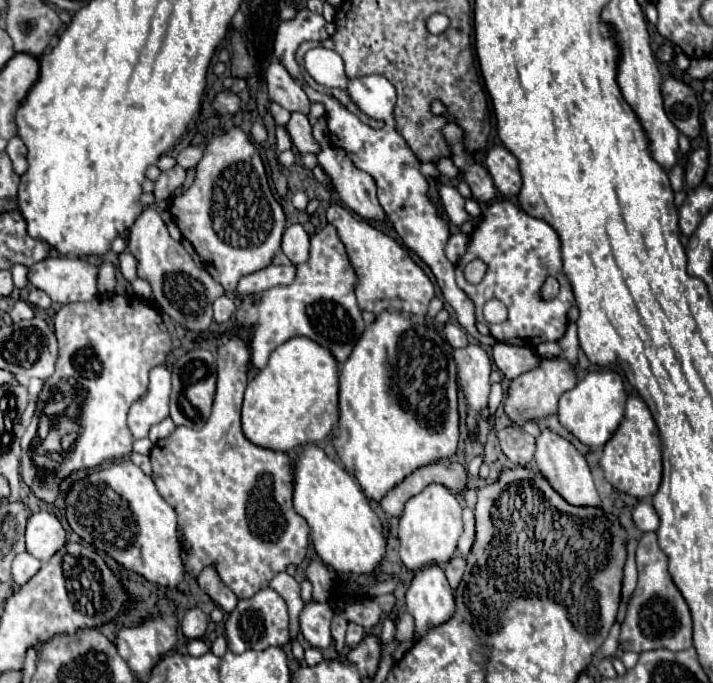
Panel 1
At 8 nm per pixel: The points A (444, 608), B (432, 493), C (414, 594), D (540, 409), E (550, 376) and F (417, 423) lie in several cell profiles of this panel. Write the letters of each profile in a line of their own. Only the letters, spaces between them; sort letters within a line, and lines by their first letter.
A C
B
D E
F

